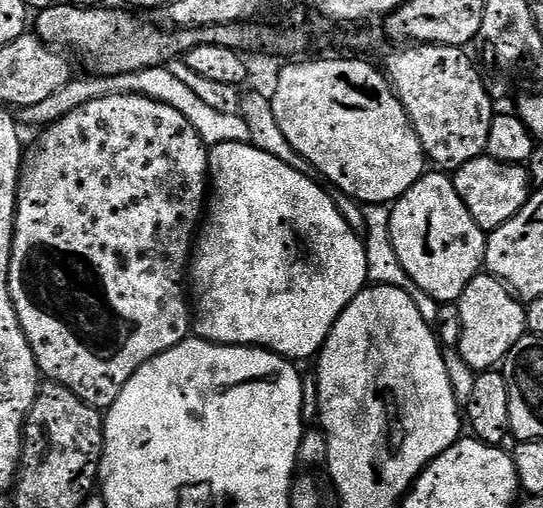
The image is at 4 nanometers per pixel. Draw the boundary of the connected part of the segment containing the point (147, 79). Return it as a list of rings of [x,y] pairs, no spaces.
[[[168,67],[150,68],[149,70],[134,72],[133,74],[120,74],[113,76],[92,75],[93,78],[73,78],[57,94],[45,98],[36,106],[20,109],[17,114],[18,121],[22,125],[48,127],[61,119],[65,114],[87,105],[97,98],[109,96],[143,95],[153,98],[155,101],[165,102],[184,114],[185,118],[194,129],[202,136],[204,144],[208,147],[215,147],[219,144],[246,144],[250,143],[251,135],[249,126],[246,126],[242,115],[225,114],[203,100],[183,79],[171,72]]]

